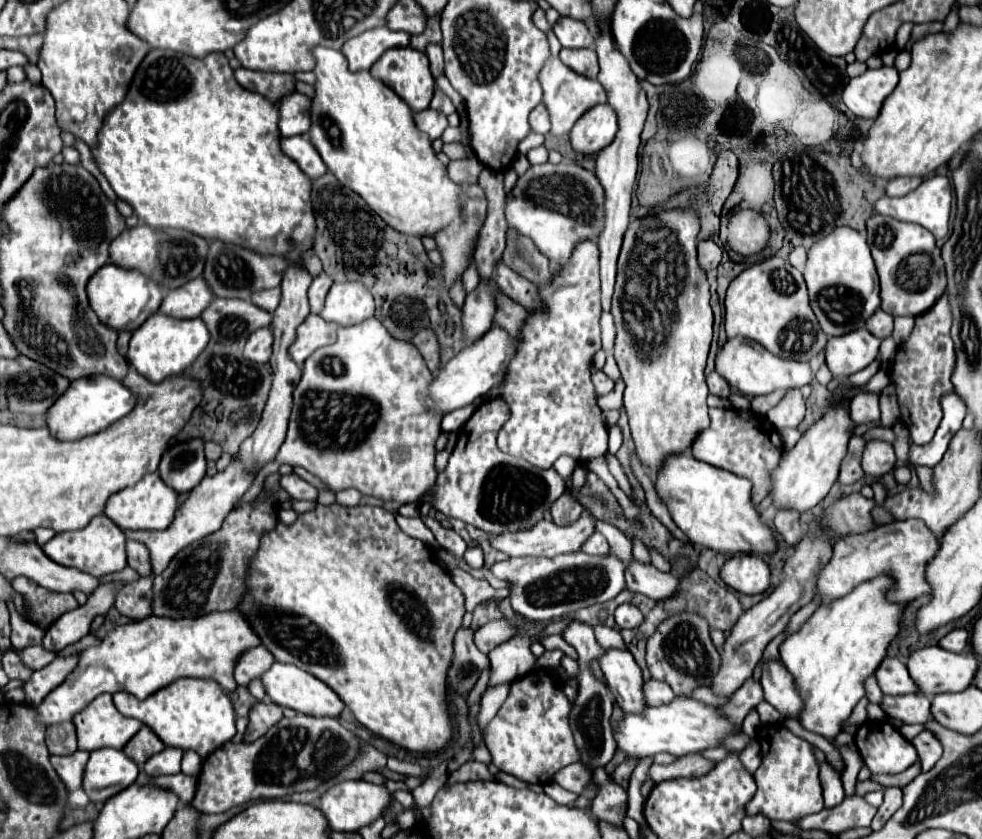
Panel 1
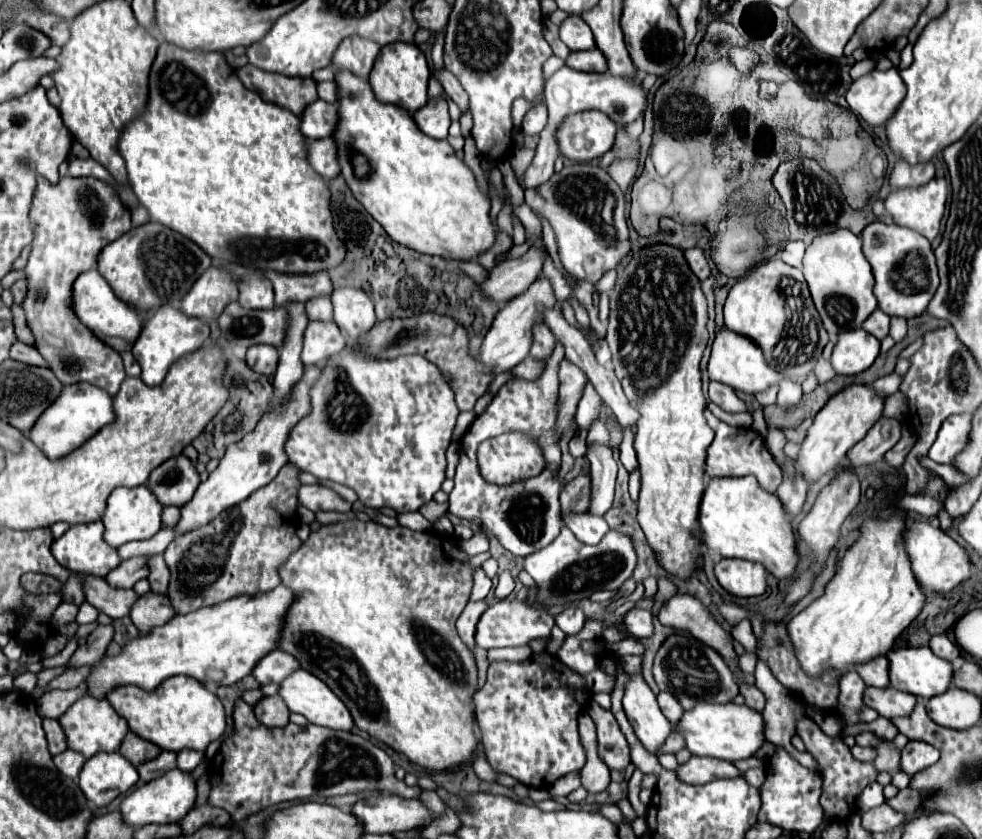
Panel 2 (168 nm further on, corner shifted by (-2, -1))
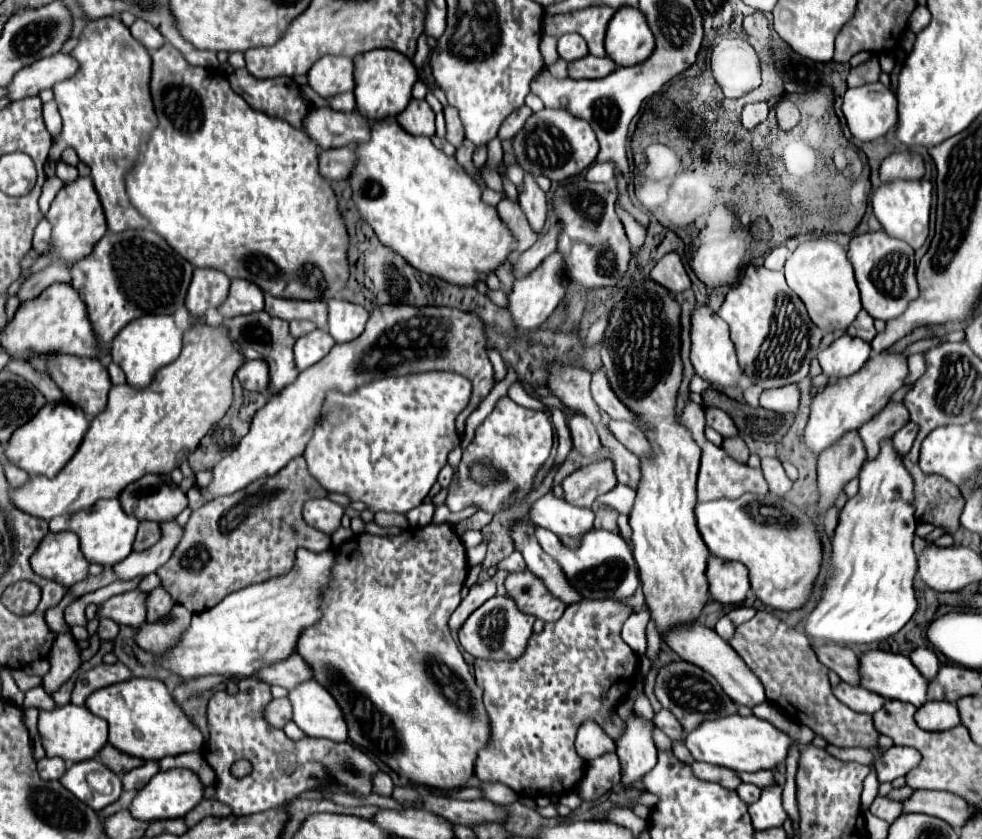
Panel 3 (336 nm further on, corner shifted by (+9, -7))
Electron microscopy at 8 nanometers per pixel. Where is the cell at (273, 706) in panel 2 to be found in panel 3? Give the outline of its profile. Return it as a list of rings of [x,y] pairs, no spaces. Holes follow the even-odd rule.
[[[273,699],[263,713],[265,721],[271,723],[271,727],[285,727],[287,721],[291,721],[291,703],[287,699]]]

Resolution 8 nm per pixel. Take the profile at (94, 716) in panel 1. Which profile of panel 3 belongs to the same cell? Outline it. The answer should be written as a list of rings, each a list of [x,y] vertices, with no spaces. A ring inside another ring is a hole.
[[[67,703],[63,707],[55,707],[53,711],[39,713],[39,733],[43,739],[43,747],[47,757],[61,757],[65,763],[79,763],[85,759],[93,759],[103,745],[107,745],[107,721],[93,715],[87,707],[77,707]]]

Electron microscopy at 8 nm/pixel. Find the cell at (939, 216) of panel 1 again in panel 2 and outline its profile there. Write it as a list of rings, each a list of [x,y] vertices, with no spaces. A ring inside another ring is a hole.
[[[932,179],[922,187],[906,187],[892,191],[884,207],[892,215],[896,225],[908,227],[932,241],[940,231],[948,197],[948,185],[944,179]]]

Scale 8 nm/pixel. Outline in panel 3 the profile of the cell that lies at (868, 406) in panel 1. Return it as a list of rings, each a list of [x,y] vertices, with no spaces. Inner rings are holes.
[[[917,353],[917,355],[911,355],[907,359],[907,363],[909,363],[909,377],[905,377],[905,385],[911,385],[911,383],[915,383],[923,375],[925,361],[923,361],[923,355]]]

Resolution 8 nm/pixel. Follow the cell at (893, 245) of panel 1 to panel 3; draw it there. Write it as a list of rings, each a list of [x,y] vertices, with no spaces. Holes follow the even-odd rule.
[[[869,231],[863,235],[855,235],[849,243],[849,261],[855,269],[857,285],[861,291],[861,303],[863,309],[873,319],[891,321],[905,313],[907,305],[919,297],[917,279],[915,279],[915,259],[913,249],[885,231]]]

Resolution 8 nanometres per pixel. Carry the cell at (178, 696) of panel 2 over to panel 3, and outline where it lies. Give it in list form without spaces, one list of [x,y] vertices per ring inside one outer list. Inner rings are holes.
[[[133,677],[91,693],[85,707],[109,723],[109,743],[127,755],[159,761],[167,755],[181,755],[203,749],[201,729],[175,703],[163,681]]]

